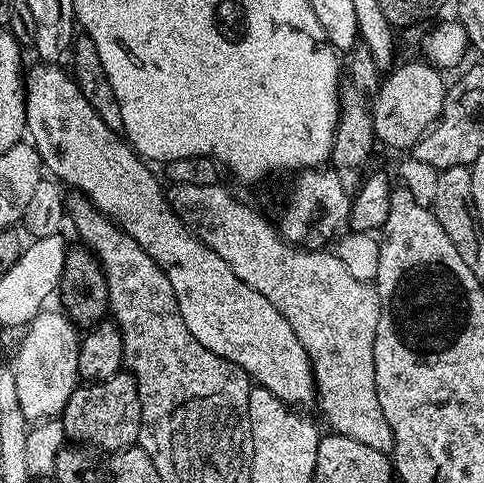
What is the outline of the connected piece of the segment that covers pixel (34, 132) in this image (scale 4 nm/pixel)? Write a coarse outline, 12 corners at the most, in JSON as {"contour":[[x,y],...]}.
{"contour":[[43,61],[27,138],[168,274],[199,341],[293,409],[302,341],[172,210],[147,162]]}

